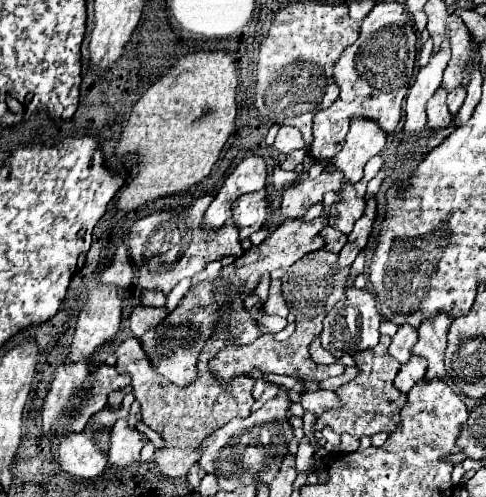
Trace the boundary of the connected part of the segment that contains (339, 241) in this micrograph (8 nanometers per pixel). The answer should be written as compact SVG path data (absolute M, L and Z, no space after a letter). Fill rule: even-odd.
M325 226L325 230L321 232L323 240L325 240L325 250L333 252L333 254L339 254L339 250L343 248L343 244L347 242L347 236L331 226Z

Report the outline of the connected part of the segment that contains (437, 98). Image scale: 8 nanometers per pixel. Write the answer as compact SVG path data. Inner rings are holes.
M437 90L437 94L429 100L427 118L429 118L429 128L431 130L447 128L449 122L453 122L453 116L447 108L447 90Z

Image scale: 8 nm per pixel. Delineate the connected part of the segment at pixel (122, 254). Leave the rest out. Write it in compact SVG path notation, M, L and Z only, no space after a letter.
M123 244L117 246L117 252L111 260L111 266L101 276L103 284L113 284L119 290L129 290L135 282L135 270L131 264L131 258L127 256L127 248Z

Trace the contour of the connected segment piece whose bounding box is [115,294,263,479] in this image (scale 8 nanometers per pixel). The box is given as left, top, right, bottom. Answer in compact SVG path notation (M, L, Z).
M227 294L229 302L225 306L223 312L223 318L213 326L213 334L211 338L205 342L201 354L199 354L199 360L197 360L197 370L199 370L199 376L195 382L187 384L187 386L175 386L171 384L169 380L161 378L161 374L157 374L157 368L153 366L153 362L149 362L147 358L147 352L141 344L139 338L127 338L117 350L117 370L123 374L123 372L129 372L131 374L131 386L135 390L135 398L141 402L141 416L143 416L143 422L149 426L149 428L155 428L159 430L161 438L165 440L167 446L163 448L157 448L159 454L155 458L159 471L165 476L176 479L185 476L190 468L197 463L197 446L201 444L201 440L221 428L225 422L241 416L249 416L251 414L251 406L255 402L255 398L251 396L251 390L255 386L255 378L251 376L239 376L233 380L233 386L231 386L231 392L225 394L217 382L213 382L213 374L209 374L209 354L213 354L213 350L217 350L217 346L223 346L223 336L221 332L225 328L233 328L233 338L235 342L243 342L243 344L251 344L255 342L257 338L263 336L259 324L251 318L251 314L245 310L243 306L243 298L241 294Z

